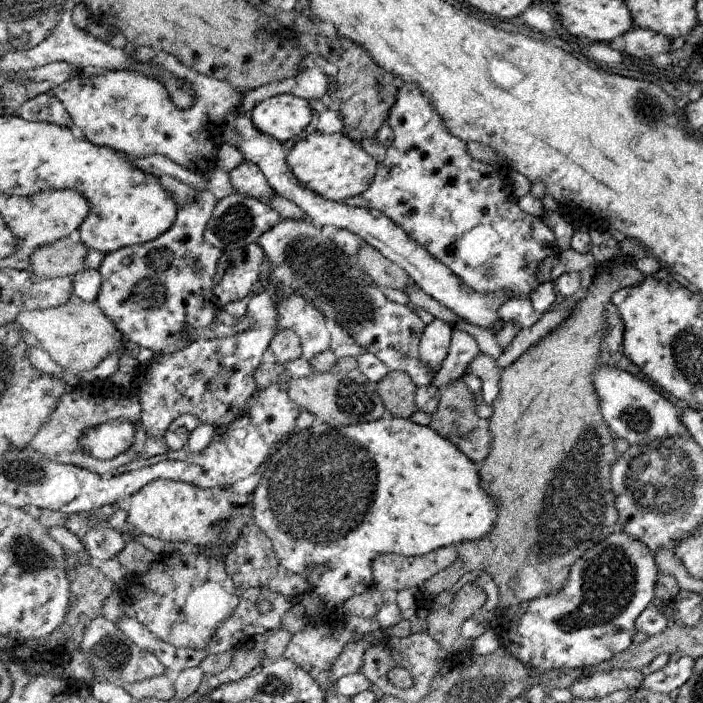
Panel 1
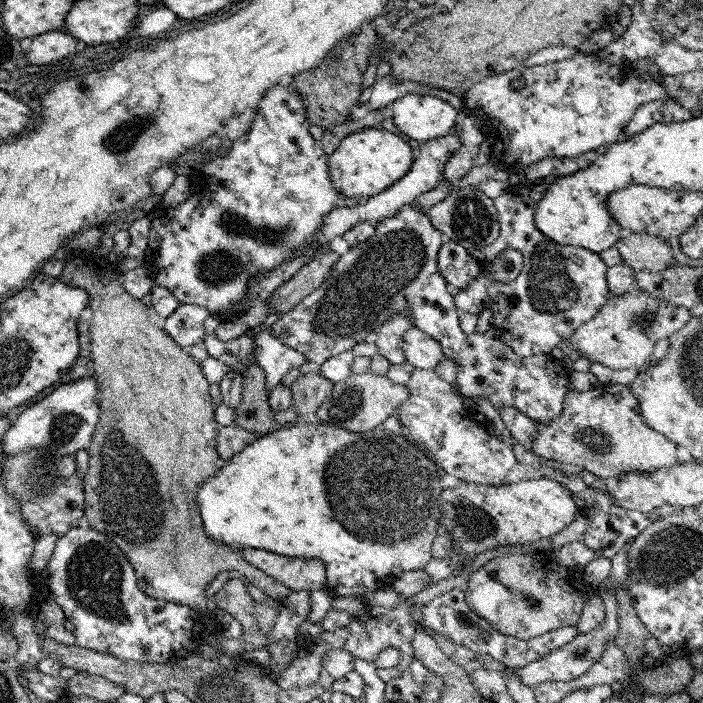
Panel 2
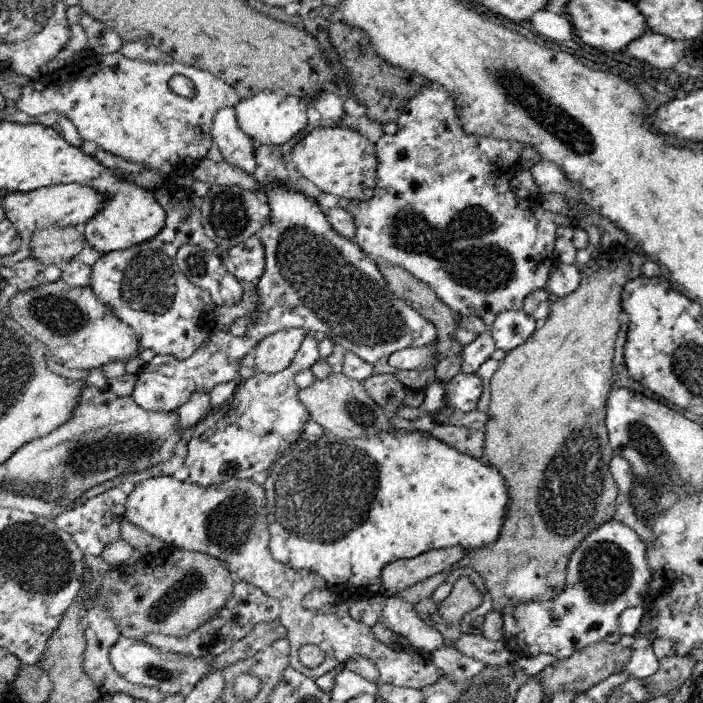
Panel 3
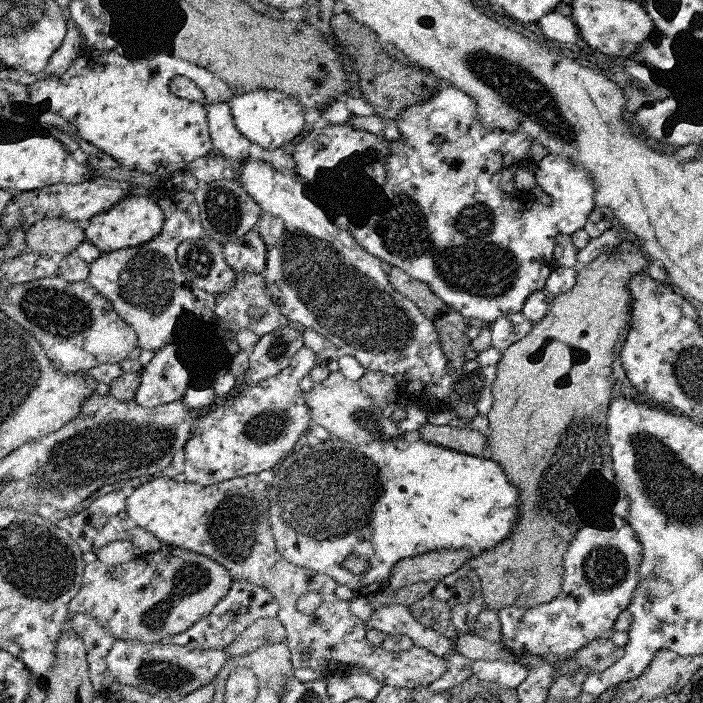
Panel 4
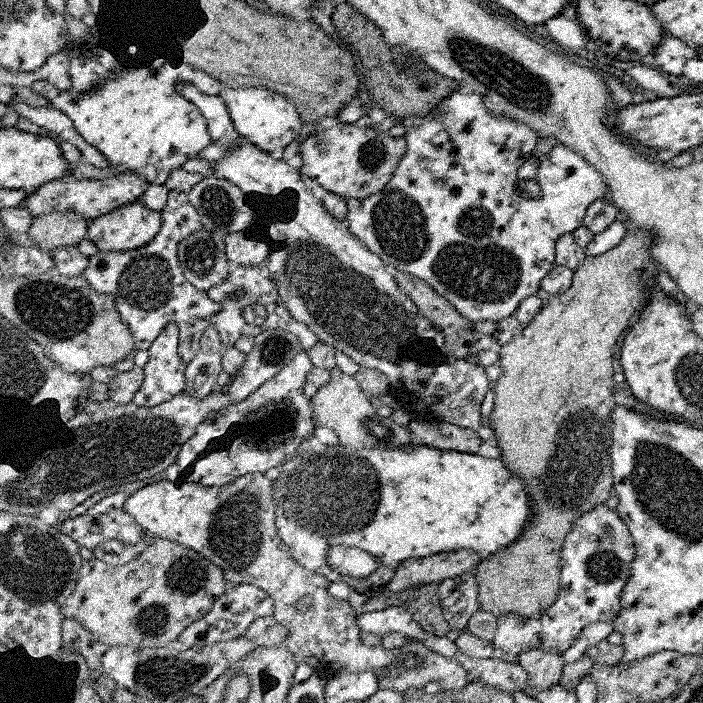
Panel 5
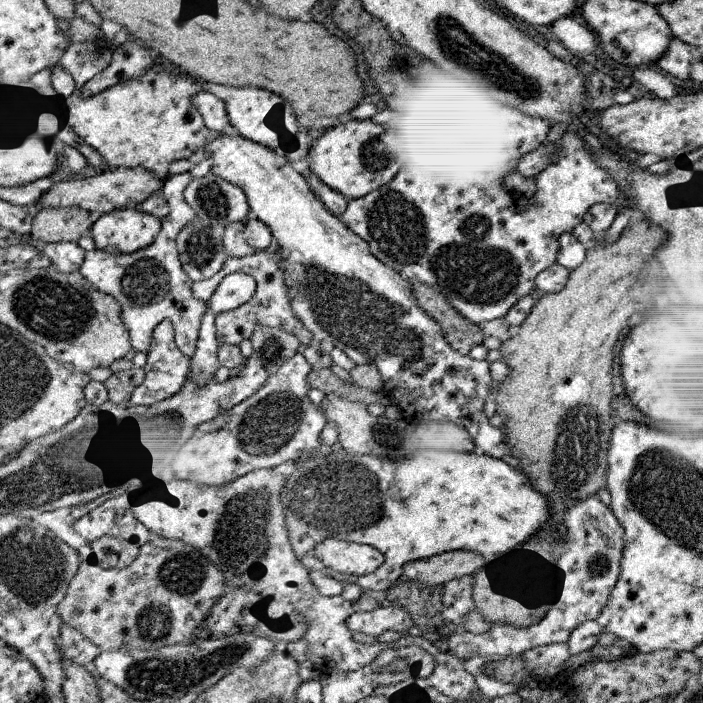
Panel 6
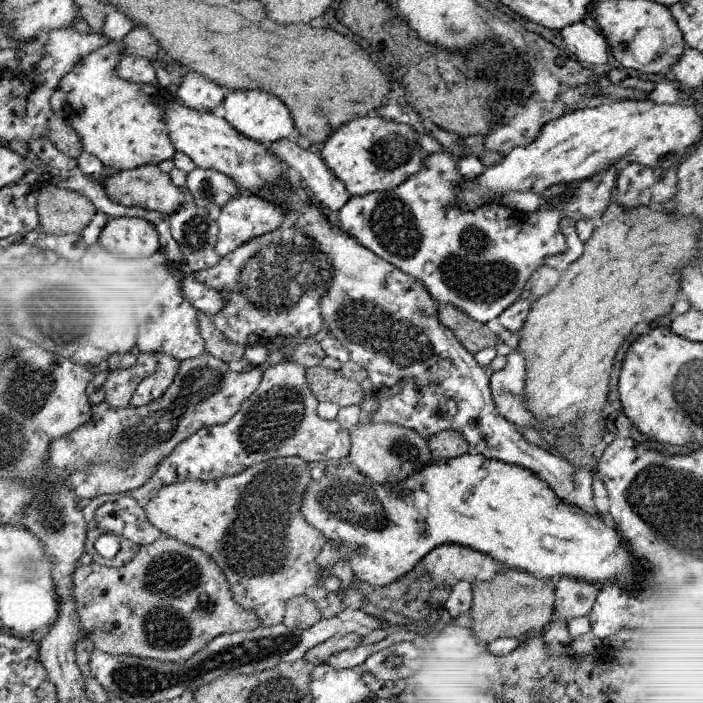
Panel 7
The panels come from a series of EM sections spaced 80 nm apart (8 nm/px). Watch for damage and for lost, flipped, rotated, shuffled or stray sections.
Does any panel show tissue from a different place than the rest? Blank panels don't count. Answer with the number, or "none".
none

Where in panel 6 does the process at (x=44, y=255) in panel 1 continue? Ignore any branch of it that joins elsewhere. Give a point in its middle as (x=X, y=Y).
(x=65, y=224)

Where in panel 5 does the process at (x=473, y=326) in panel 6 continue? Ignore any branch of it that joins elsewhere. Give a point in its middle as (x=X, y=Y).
(x=459, y=331)

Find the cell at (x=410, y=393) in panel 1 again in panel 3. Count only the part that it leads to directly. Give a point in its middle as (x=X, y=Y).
(x=390, y=395)

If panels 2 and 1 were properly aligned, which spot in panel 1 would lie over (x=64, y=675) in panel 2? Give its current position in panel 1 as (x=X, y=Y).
(x=638, y=675)

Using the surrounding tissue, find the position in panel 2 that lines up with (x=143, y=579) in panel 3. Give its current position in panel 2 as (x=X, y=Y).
(x=559, y=579)

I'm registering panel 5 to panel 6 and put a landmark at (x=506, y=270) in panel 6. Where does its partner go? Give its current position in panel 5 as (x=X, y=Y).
(x=506, y=270)

